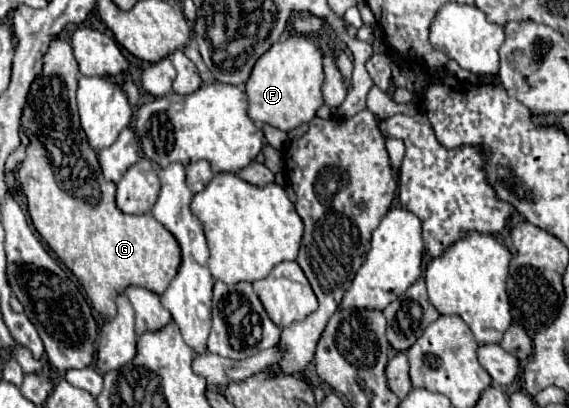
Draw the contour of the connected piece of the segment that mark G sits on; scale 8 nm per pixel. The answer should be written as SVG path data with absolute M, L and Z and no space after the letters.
M54 40L44 58L44 68L30 86L28 104L22 110L20 126L30 138L26 146L26 158L18 168L18 182L26 194L30 218L42 240L56 252L56 256L70 268L70 272L82 282L92 307L102 316L112 318L116 314L116 294L128 286L142 286L156 294L162 294L172 282L180 266L180 250L176 238L148 214L130 216L118 210L114 202L116 184L104 180L98 154L88 144L88 138L80 126L76 108L76 86L78 86L78 66L74 66L74 56L70 44L64 40Z

